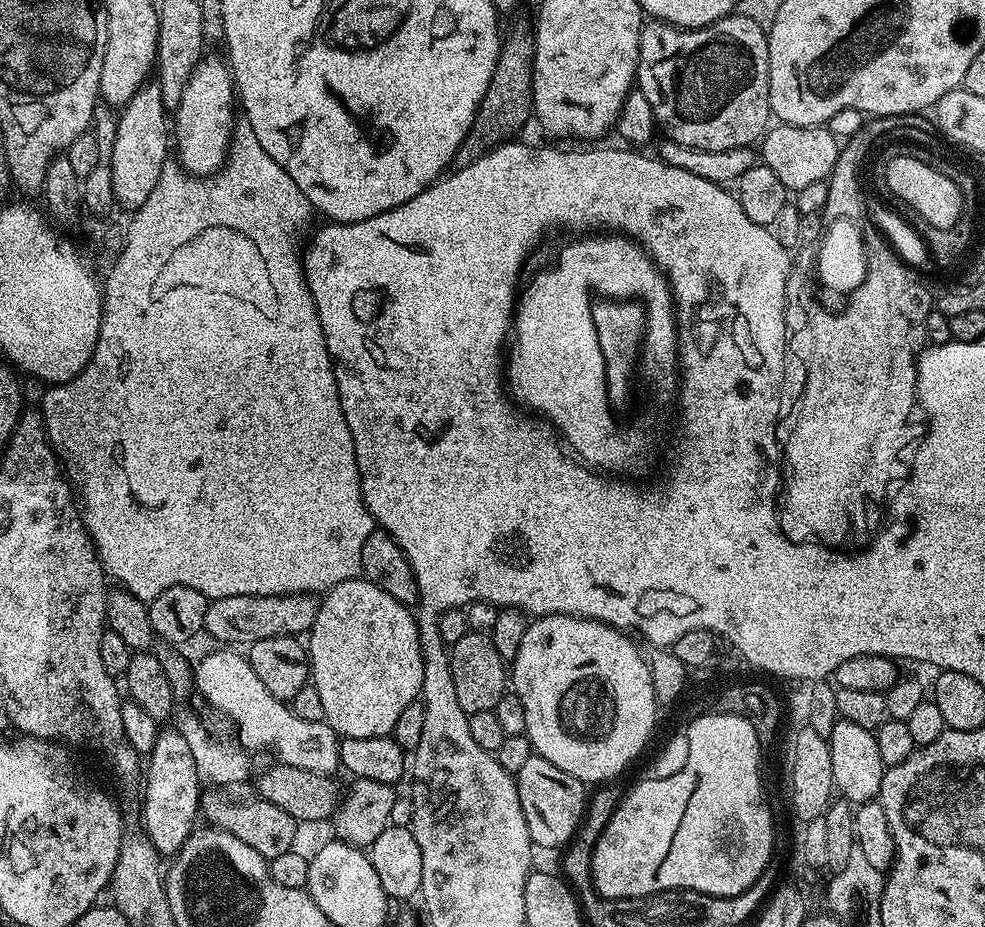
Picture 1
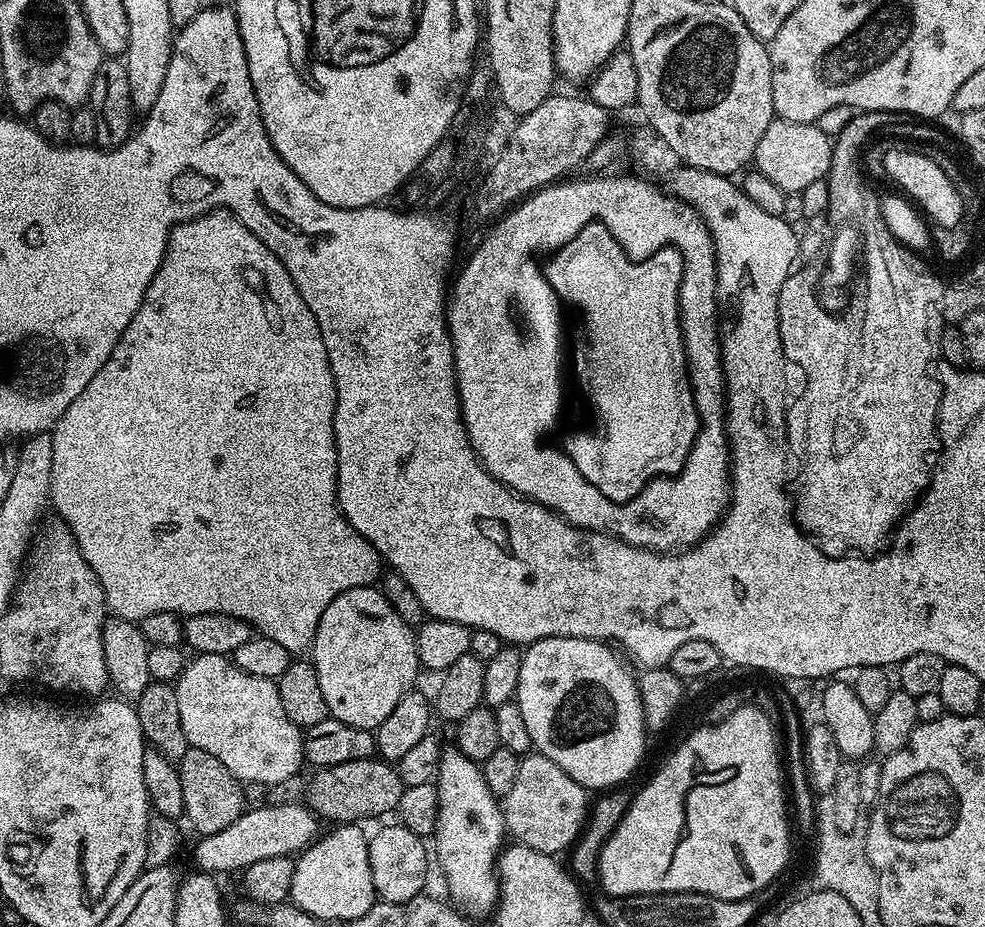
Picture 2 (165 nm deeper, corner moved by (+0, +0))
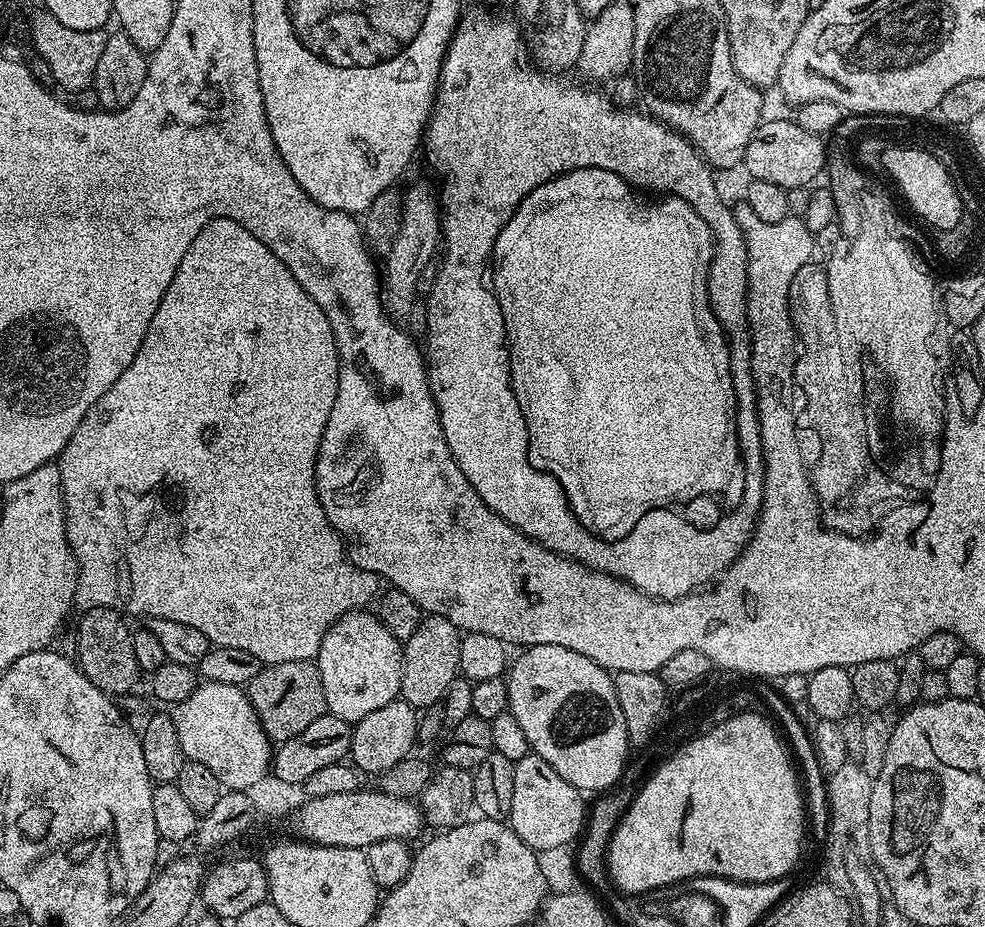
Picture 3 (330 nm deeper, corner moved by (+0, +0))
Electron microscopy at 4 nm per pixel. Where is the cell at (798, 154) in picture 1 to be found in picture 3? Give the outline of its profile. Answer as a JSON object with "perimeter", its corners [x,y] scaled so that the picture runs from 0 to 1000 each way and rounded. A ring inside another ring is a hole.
{"perimeter":[[[777,128],[765,140],[761,153],[755,163],[753,181],[756,181],[762,193],[774,196],[786,196],[786,201],[821,202],[828,189],[839,181],[838,152],[834,148],[822,145],[822,140],[814,140],[807,128],[780,129]]]}

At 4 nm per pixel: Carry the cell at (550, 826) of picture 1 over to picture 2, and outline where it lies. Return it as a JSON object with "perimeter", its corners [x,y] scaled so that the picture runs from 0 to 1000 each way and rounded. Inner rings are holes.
{"perimeter":[[[536,813],[531,817],[526,826],[526,836],[518,857],[510,860],[512,892],[515,901],[525,910],[533,910],[547,919],[557,921],[576,920],[584,912],[599,876],[599,859],[593,849],[583,839],[579,839],[558,818],[547,813]]]}

